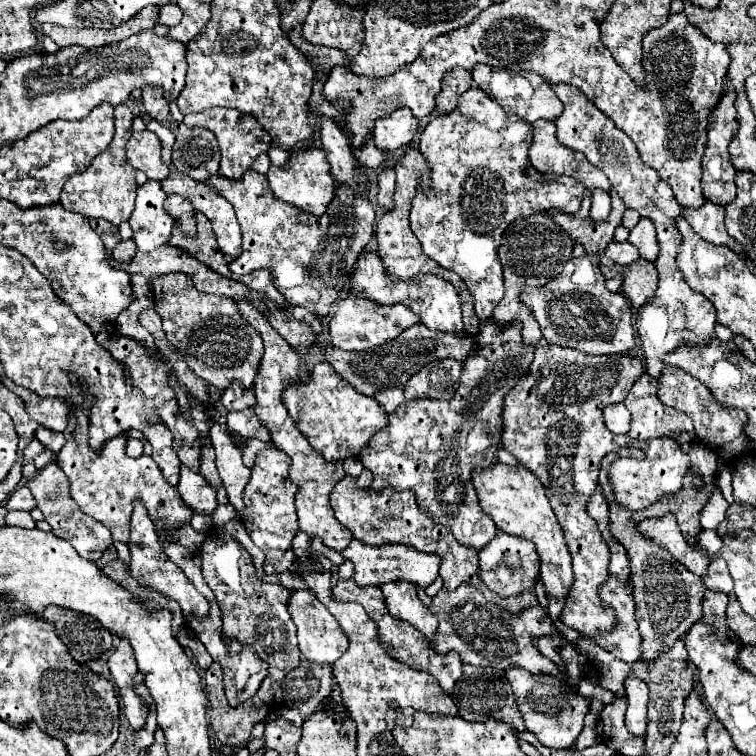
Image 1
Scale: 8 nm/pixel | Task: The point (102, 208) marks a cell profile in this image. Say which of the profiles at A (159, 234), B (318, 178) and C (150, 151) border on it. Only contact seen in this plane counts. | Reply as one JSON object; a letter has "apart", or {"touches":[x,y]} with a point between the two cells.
{"A":{"touches":[133,204]},"B":"apart","C":{"touches":[125,154]}}

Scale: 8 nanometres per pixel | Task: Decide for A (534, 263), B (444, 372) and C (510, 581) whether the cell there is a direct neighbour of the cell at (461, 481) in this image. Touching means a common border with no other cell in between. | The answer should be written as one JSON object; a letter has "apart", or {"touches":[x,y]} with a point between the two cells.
{"A":{"touches":[521,329]},"B":{"touches":[437,398]},"C":{"touches":[490,541]}}

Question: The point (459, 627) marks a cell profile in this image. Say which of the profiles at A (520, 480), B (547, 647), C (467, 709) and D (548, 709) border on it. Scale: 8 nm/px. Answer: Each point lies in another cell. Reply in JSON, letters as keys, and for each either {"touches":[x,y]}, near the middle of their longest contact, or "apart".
{"A":{"touches":[548,614]},"B":{"touches":[540,650]},"C":{"touches":[484,667]},"D":{"touches":[534,673]}}

